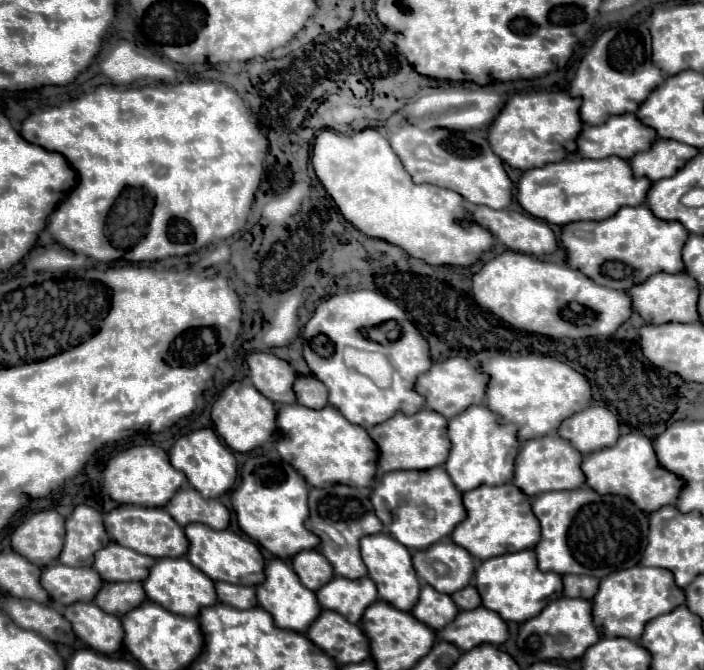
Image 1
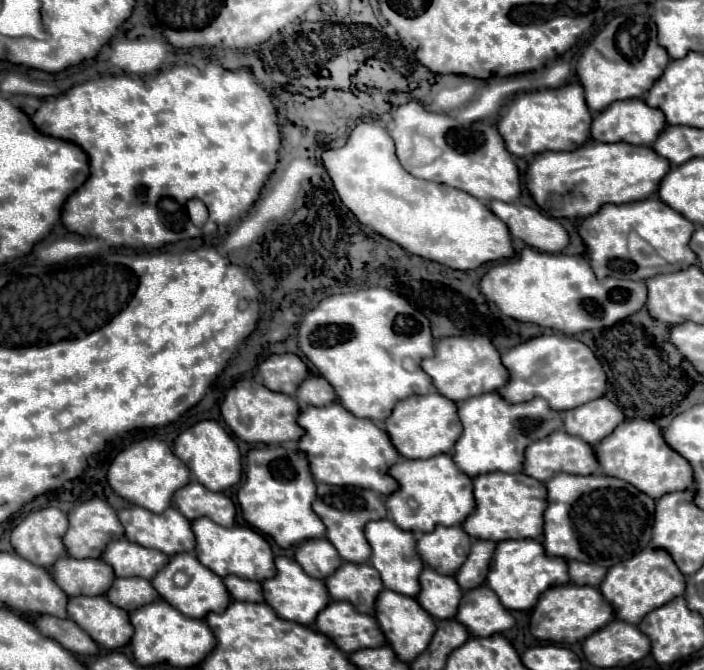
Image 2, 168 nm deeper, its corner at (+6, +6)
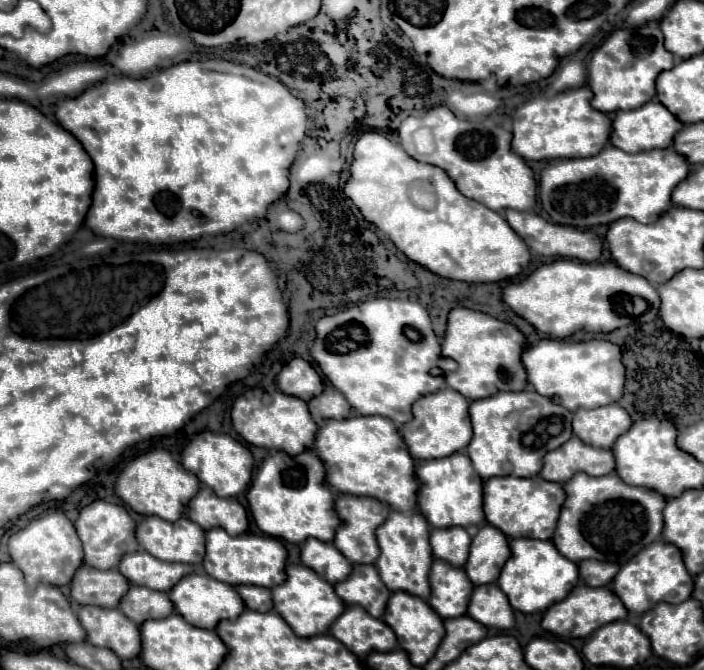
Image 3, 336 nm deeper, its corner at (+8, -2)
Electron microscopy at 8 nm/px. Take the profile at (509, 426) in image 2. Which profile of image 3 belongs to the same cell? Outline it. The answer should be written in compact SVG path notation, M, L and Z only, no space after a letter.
M498 392L470 404L474 438L466 448L476 472L488 480L492 476L538 476L542 458L548 450L560 448L572 438L572 412L558 398L546 398L538 392Z

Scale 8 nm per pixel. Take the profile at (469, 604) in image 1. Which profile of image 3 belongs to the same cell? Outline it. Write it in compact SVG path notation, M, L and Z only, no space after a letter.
M484 524L472 538L470 558L464 566L474 586L496 582L502 566L510 558L510 540L492 524Z

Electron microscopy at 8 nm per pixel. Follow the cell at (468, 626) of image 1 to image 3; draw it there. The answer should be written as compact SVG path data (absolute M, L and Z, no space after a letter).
M498 584L476 586L470 598L468 614L490 630L508 630L514 626L514 610L508 602L508 596L500 590Z

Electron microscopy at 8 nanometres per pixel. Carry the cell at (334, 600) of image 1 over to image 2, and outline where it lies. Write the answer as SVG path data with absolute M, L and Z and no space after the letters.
M346 562L332 576L328 576L324 584L332 600L346 600L362 614L374 612L374 600L384 588L376 568Z

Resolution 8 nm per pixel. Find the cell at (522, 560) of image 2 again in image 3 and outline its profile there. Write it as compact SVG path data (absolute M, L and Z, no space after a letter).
M520 538L510 542L512 556L504 564L502 574L498 578L498 586L508 596L512 608L520 612L540 612L552 606L554 602L564 600L568 592L576 586L578 564L564 558L552 540L536 540L536 538Z

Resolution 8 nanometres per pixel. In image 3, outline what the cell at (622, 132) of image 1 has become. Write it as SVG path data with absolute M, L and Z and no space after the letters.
M650 100L642 104L636 110L620 110L612 114L612 126L614 132L610 136L610 142L618 146L624 152L642 152L642 150L654 150L654 148L670 148L674 142L676 132L684 126L662 102Z

